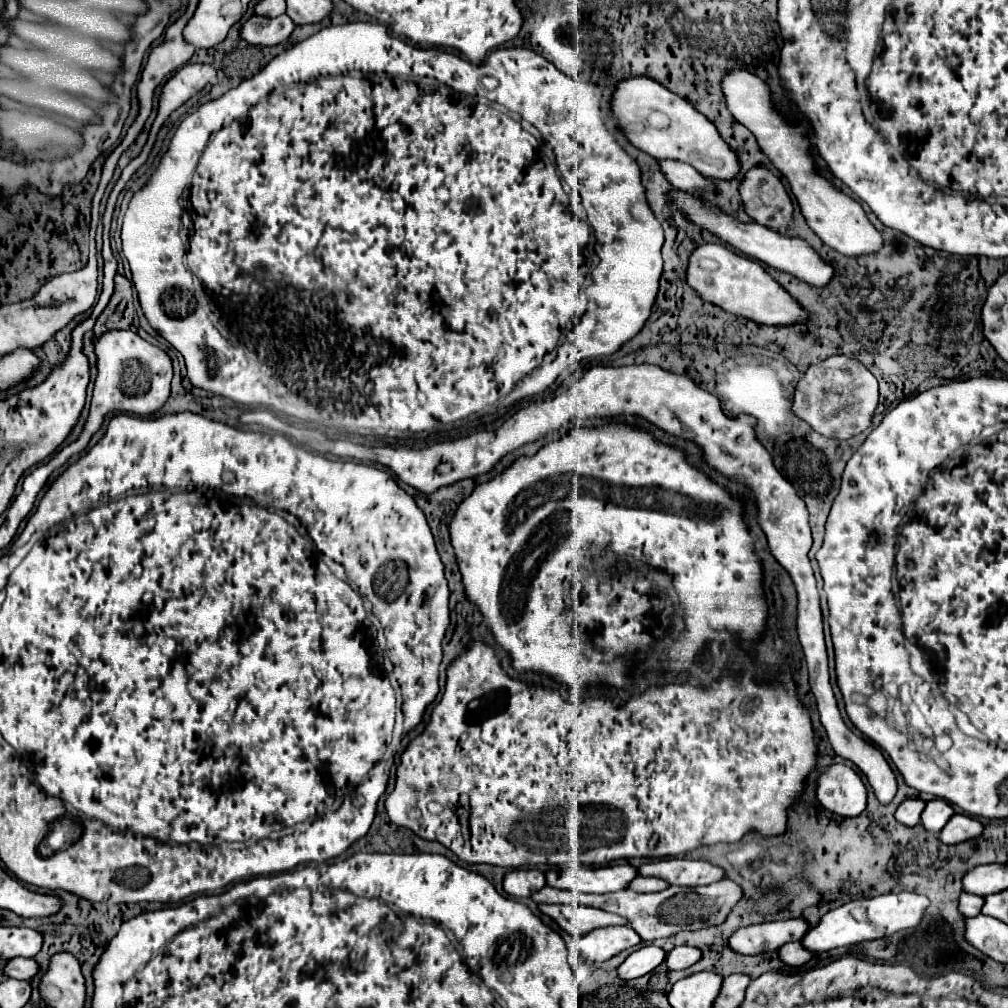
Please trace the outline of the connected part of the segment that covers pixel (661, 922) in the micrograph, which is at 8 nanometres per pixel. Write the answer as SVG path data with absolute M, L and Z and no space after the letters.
M721 879L717 883L709 883L703 887L667 887L657 893L635 893L631 889L621 889L615 893L603 895L587 895L577 891L563 891L553 887L543 887L531 895L535 903L581 903L597 909L605 909L609 913L621 915L629 921L643 941L653 941L659 937L671 937L679 931L697 931L711 925L719 925L727 919L735 903L743 897L743 891L731 879Z

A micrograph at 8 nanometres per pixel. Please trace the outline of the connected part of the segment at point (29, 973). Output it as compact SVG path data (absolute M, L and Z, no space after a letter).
M13 957L3 965L3 975L13 979L31 979L37 973L37 963L25 957Z

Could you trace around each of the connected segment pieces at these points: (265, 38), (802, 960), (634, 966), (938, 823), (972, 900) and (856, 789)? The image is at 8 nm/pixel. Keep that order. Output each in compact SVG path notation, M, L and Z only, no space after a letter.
M253 15L241 25L239 37L251 45L277 45L283 43L293 29L293 21L289 21L289 17L285 15L279 15L275 19Z
M797 941L797 943L785 943L781 949L779 949L779 959L791 967L799 967L799 965L805 965L809 959L813 957L813 953L809 953L807 949L803 949L803 945Z
M645 945L637 951L633 951L619 967L617 967L617 975L621 979L635 979L641 977L649 971L653 971L661 961L665 959L665 951L655 947L655 945Z
M931 799L925 803L925 809L921 813L921 825L933 833L939 833L951 815L953 815L953 807L947 801Z
M961 891L961 895L959 895L959 913L963 917L979 915L981 913L981 901L983 901L983 897L977 897L973 893Z
M835 763L817 779L815 789L821 807L841 817L857 817L867 807L867 789L855 769Z

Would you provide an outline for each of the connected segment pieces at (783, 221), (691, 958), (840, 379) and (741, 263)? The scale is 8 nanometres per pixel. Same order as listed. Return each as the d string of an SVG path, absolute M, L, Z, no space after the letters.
M763 165L749 169L739 185L739 195L745 213L755 223L785 233L793 219L793 203L773 171Z
M675 947L669 955L667 955L667 967L669 969L687 969L691 965L695 965L701 959L701 951L693 949L693 947Z
M847 355L827 357L807 369L795 389L793 413L807 421L817 433L845 441L871 425L871 417L875 413L879 399L877 379L865 365Z
M719 243L699 245L689 255L687 283L703 301L757 323L789 325L789 321L797 321L797 317L805 317L805 311L797 307L791 295L775 279L771 279L771 275L757 261L741 257Z

